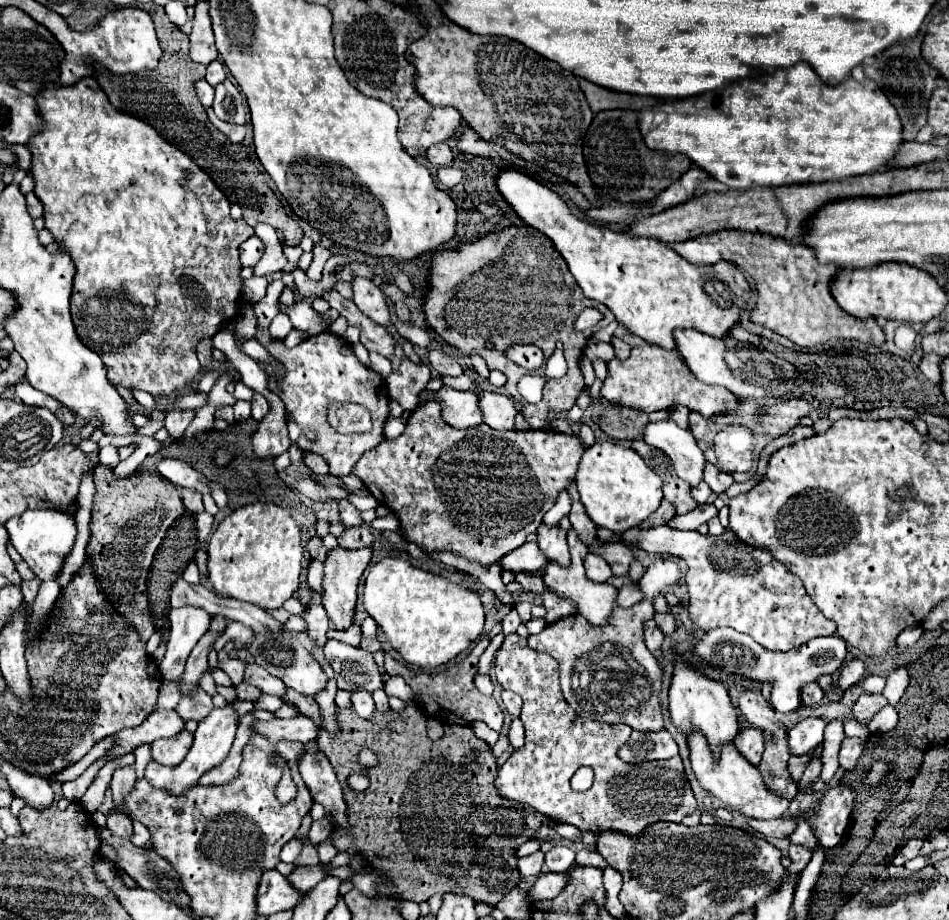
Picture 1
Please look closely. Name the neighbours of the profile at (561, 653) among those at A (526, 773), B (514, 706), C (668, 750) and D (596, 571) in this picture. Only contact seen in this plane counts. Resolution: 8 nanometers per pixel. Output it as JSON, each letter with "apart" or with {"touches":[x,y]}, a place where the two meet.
{"A":{"touches":[564,696]},"B":"apart","C":{"touches":[647,731]},"D":"apart"}

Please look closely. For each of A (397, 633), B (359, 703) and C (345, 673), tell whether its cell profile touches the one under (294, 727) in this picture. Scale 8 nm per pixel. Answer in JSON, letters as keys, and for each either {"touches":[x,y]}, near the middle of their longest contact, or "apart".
{"A":"apart","B":"apart","C":"apart"}

